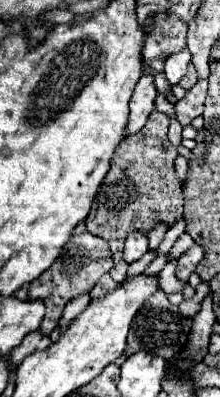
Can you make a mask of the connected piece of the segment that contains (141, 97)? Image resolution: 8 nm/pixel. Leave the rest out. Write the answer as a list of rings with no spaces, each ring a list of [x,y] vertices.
[[[153,74],[141,76],[131,96],[131,114],[129,114],[129,124],[127,124],[129,134],[139,132],[145,126],[147,116],[155,108],[155,96],[157,96],[157,90],[153,84]]]

